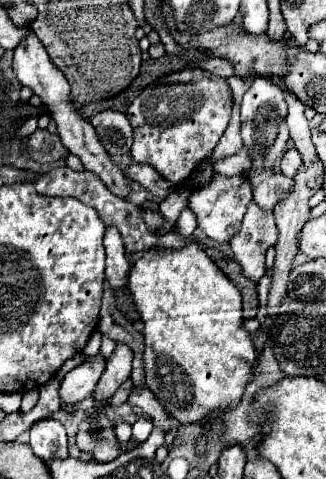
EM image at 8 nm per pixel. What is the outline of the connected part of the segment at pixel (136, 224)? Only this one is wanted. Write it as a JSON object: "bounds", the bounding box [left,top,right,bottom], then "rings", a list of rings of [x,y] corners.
{"bounds":[35,167,197,255],"rings":[[[57,167],[57,169],[51,169],[49,173],[45,173],[37,183],[35,183],[35,191],[39,195],[51,195],[51,197],[75,197],[79,199],[81,203],[85,205],[91,205],[99,217],[103,219],[105,225],[115,225],[119,227],[121,235],[123,235],[123,241],[125,241],[125,249],[127,249],[127,255],[135,253],[135,251],[147,251],[147,249],[153,249],[153,247],[165,247],[169,249],[179,249],[179,247],[185,247],[189,243],[197,243],[197,237],[191,235],[191,237],[181,237],[177,233],[167,233],[166,235],[155,235],[147,229],[145,221],[143,221],[143,215],[141,215],[141,209],[137,205],[133,205],[131,201],[125,201],[125,199],[119,199],[115,195],[111,195],[111,191],[107,191],[107,187],[101,183],[101,179],[89,171],[73,171],[69,167]]]}

